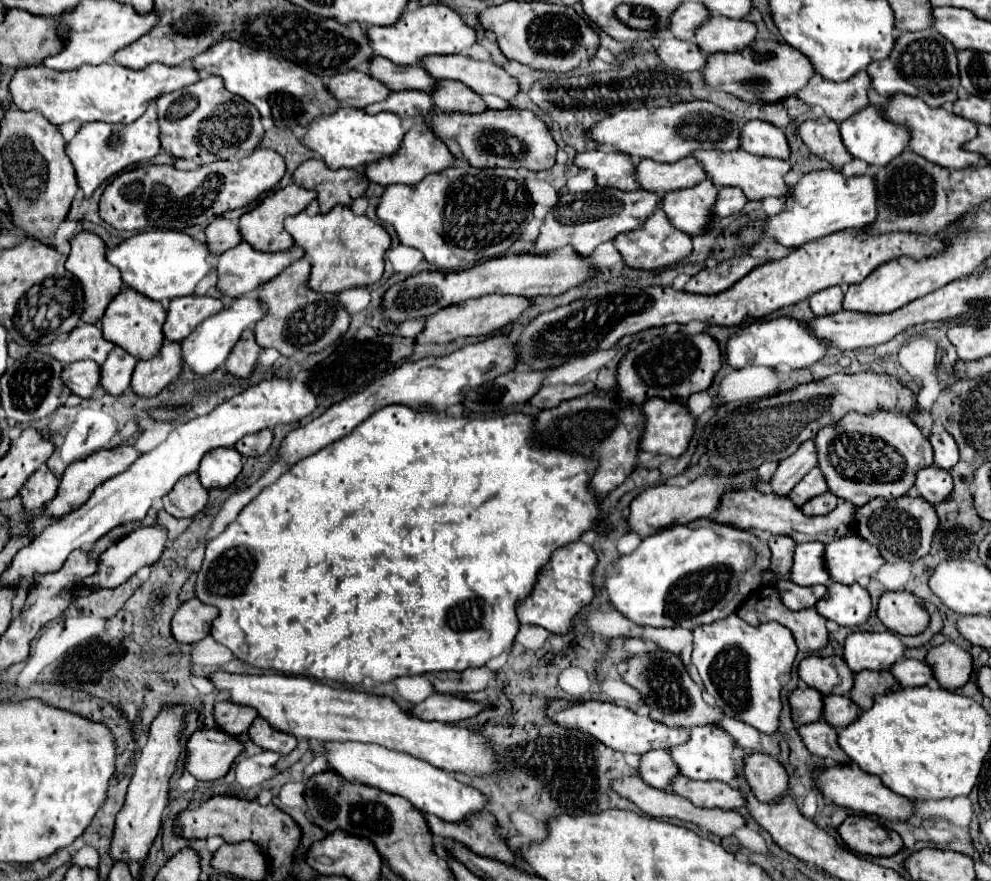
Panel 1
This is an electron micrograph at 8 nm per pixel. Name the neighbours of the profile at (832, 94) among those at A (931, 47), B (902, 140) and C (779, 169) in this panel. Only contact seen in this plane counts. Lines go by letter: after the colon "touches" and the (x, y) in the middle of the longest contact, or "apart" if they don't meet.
A: touches (870, 77)
B: touches (854, 113)
C: apart

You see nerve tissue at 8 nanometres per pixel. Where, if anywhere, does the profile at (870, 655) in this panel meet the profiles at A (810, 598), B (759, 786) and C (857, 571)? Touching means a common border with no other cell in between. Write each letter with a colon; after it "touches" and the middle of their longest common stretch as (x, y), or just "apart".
A: apart
B: apart
C: apart

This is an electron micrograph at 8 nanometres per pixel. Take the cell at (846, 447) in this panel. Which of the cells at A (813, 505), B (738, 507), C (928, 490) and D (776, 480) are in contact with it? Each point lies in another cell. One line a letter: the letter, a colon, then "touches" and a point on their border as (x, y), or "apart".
A: touches (834, 494)
B: touches (849, 502)
C: touches (918, 470)
D: touches (816, 452)

